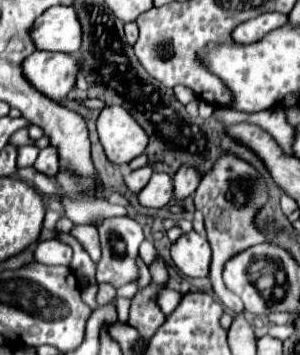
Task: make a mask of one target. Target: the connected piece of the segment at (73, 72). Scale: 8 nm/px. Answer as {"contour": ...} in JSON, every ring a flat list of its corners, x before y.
{"contour":[[35,51,25,59,23,73,31,85,43,95,61,101,75,87,79,75,79,59,67,53]]}

